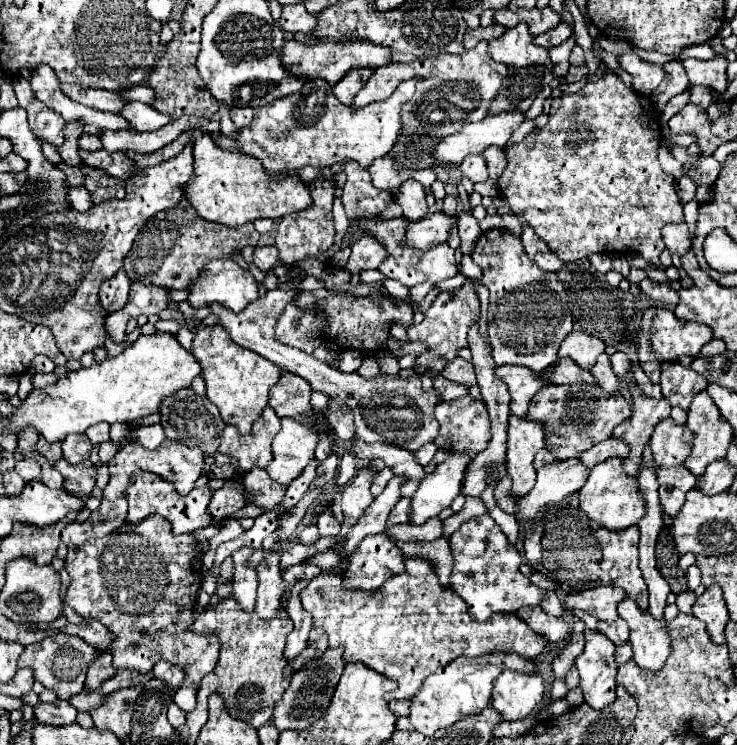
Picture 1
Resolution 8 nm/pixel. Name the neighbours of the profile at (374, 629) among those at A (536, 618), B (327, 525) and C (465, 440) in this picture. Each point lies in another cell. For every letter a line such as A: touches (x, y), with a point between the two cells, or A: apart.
A: touches (532, 628)
B: apart
C: apart

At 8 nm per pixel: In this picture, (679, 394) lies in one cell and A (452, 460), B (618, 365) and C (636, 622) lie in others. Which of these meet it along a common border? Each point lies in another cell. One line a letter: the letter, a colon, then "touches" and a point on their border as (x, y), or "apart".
A: apart
B: apart
C: apart

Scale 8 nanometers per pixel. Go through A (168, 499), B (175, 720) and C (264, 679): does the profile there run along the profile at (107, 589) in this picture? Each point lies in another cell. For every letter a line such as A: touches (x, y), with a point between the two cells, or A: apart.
A: touches (164, 519)
B: touches (178, 706)
C: touches (208, 636)

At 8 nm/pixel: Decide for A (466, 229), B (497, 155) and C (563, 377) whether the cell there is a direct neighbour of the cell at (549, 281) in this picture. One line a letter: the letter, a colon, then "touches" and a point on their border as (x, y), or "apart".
A: touches (475, 243)
B: apart
C: touches (552, 364)

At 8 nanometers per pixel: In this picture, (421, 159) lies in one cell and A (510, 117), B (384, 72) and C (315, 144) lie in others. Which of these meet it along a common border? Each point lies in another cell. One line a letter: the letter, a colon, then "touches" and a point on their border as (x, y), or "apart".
A: touches (440, 160)
B: touches (421, 134)
C: touches (387, 151)

